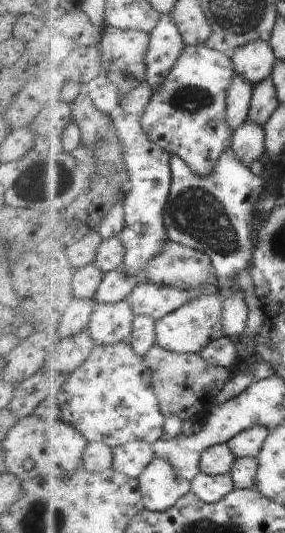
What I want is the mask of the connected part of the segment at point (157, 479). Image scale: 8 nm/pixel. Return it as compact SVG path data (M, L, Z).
M158 456L139 480L146 507L155 512L171 510L193 490L193 482L184 479L169 459Z

